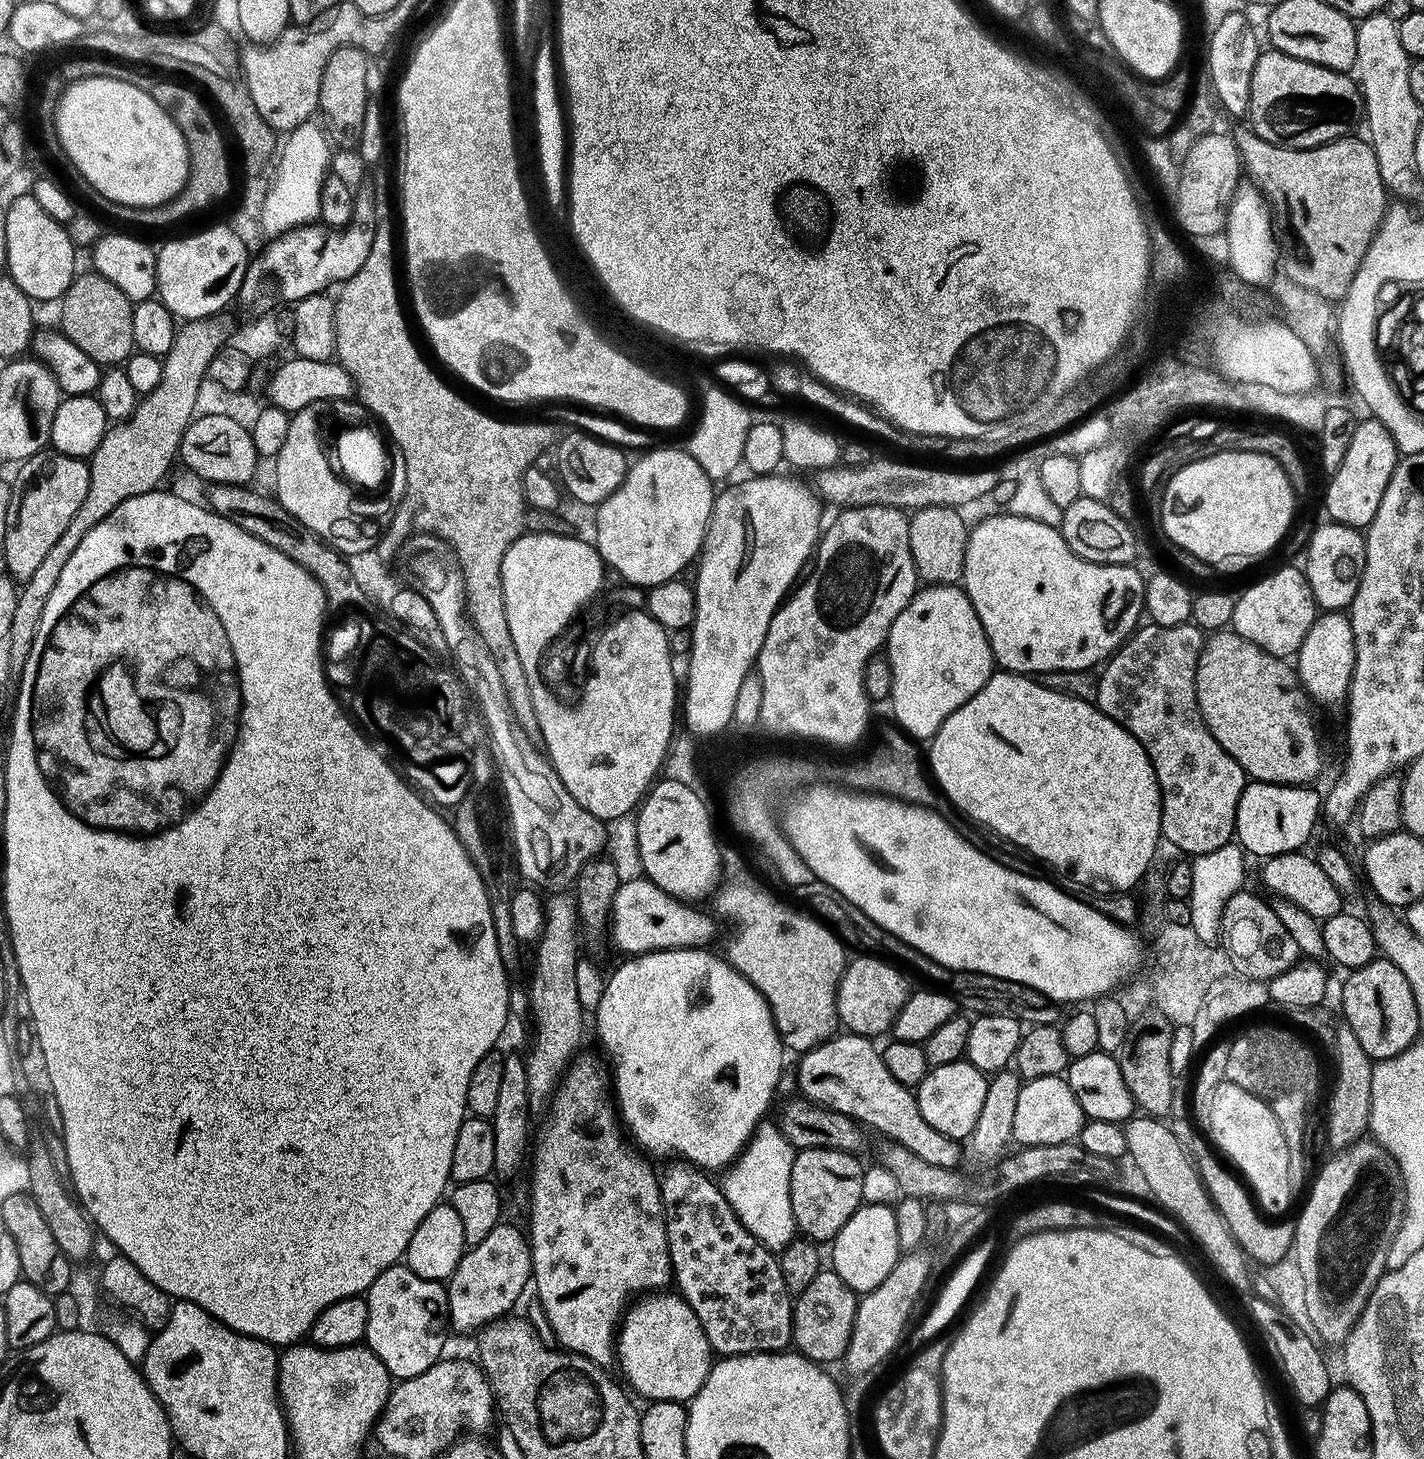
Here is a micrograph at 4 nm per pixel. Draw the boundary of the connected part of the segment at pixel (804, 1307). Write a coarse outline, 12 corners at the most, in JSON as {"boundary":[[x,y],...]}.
{"boundary":[[821,1270],[795,1297],[792,1344],[828,1366],[848,1351],[857,1293]]}

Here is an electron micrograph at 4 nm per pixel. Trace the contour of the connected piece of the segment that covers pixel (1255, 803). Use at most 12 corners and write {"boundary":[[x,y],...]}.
{"boundary":[[1248,782],[1235,839],[1249,857],[1299,852],[1322,816],[1308,786]]}

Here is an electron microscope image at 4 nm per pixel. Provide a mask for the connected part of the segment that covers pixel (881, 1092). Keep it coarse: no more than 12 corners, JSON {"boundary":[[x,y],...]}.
{"boundary":[[866,1036],[799,1057],[803,1099],[869,1124],[930,1166],[961,1141],[922,1118],[915,1091]]}

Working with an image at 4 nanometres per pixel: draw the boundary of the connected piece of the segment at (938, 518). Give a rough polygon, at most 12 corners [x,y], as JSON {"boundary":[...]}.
{"boundary":[[943,504],[911,513],[925,585],[961,583],[969,525]]}

